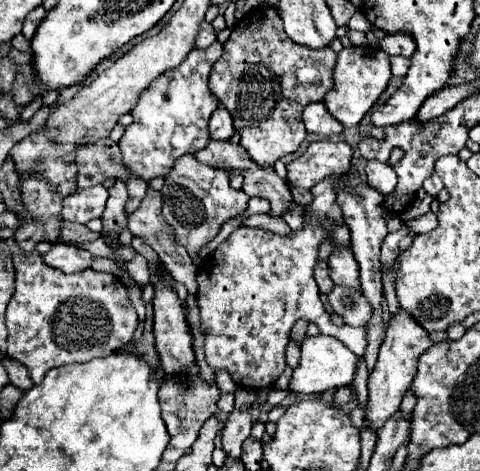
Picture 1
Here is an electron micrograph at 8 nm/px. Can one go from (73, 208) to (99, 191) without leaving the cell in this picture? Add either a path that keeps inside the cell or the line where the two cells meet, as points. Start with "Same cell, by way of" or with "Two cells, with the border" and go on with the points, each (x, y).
Same cell, by way of (88, 200)

